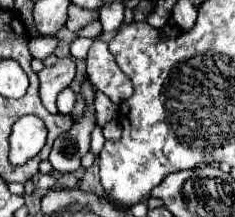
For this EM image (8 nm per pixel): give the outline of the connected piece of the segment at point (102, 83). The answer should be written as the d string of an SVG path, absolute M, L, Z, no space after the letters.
M99 36L93 38L93 44L89 48L87 74L91 84L101 90L113 104L121 104L129 98L129 94L133 94L131 80L115 62L113 54L109 52L109 44Z

